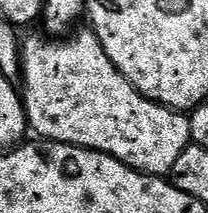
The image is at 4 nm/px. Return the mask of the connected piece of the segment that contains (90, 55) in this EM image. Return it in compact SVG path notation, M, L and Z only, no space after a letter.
M93 31L77 33L65 39L51 39L41 35L42 37L30 37L22 41L20 92L22 105L26 108L27 126L33 132L35 129L39 138L91 149L115 157L138 173L165 178L172 171L176 159L180 159L180 155L184 155L184 151L192 143L189 116L140 95L140 91L136 91L136 87L132 87L132 83L128 83L128 79L124 79L120 71L116 71L112 59L108 59L108 51L104 51L100 39Z

